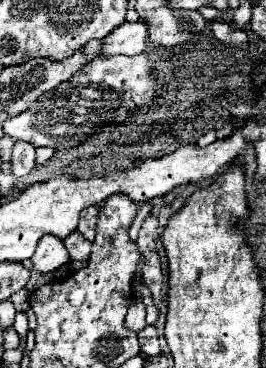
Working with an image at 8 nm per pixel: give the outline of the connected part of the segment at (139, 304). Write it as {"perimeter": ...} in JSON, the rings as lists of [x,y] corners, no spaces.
{"perimeter":[[[135,299],[129,307],[129,313],[125,317],[125,325],[131,331],[141,331],[145,327],[145,305],[141,299]]]}

